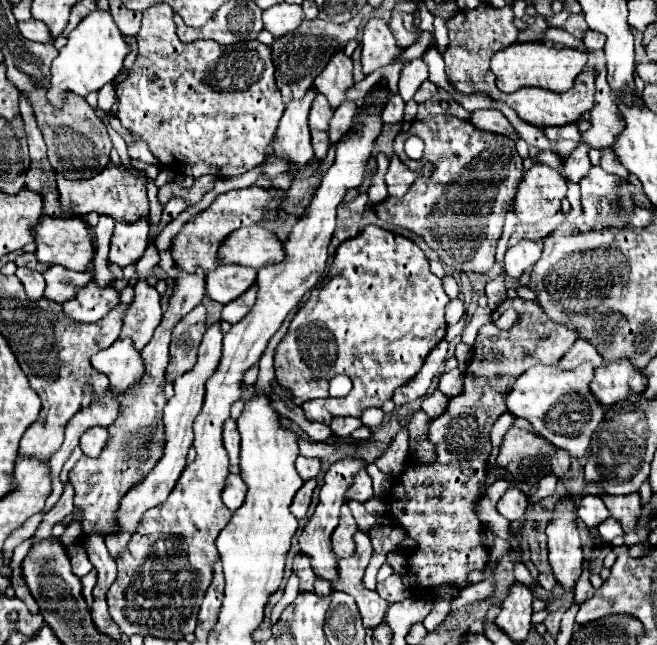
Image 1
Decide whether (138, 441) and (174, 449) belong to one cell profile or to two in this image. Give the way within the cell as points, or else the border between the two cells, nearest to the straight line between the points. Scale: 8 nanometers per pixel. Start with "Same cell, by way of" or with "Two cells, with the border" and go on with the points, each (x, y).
Two cells, with the border (140, 482), (155, 468), (160, 457), (163, 457), (165, 441), (163, 416), (165, 407)

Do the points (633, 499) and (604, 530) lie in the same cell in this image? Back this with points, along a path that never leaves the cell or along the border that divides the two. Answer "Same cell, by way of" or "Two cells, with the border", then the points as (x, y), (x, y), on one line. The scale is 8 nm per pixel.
Two cells, with the border (610, 516), (614, 516), (617, 520), (619, 520), (624, 535)

